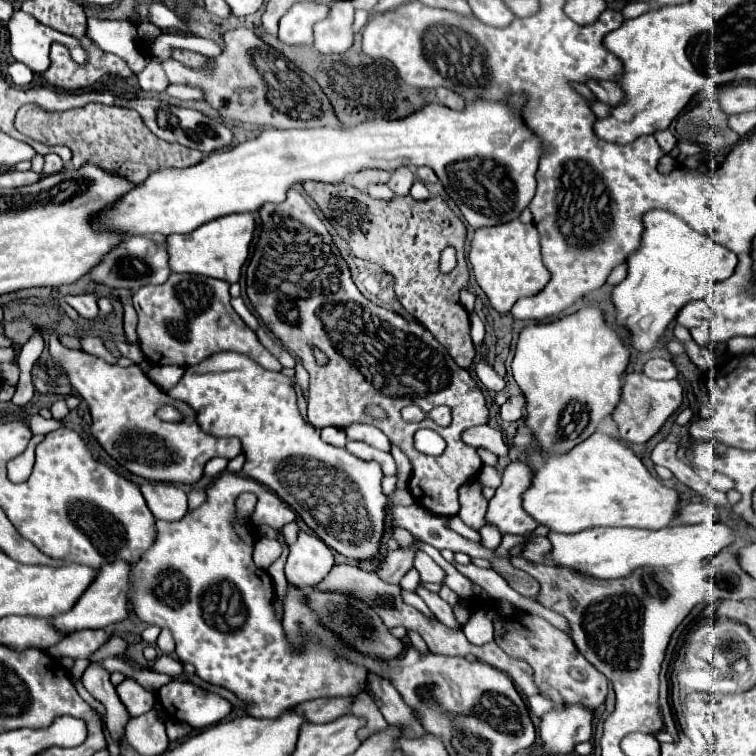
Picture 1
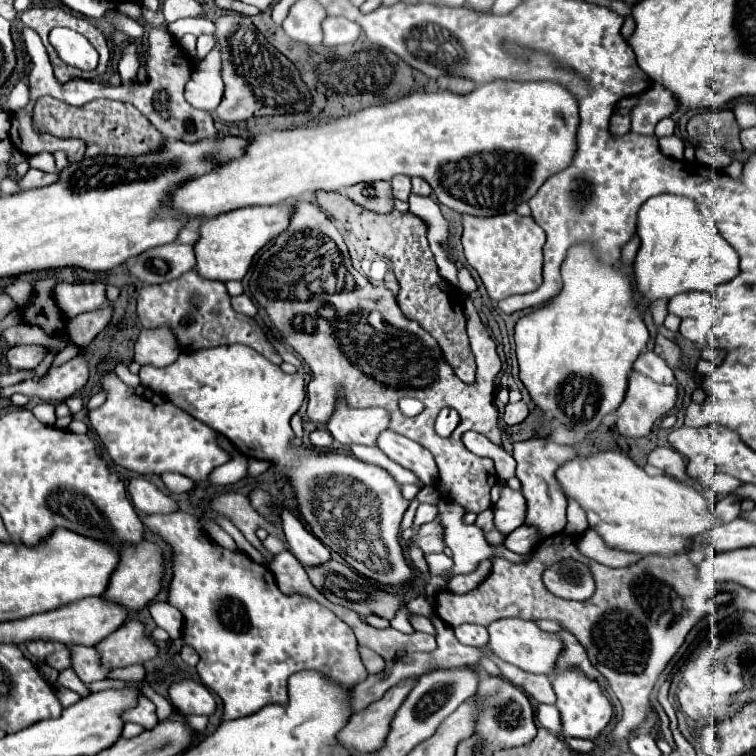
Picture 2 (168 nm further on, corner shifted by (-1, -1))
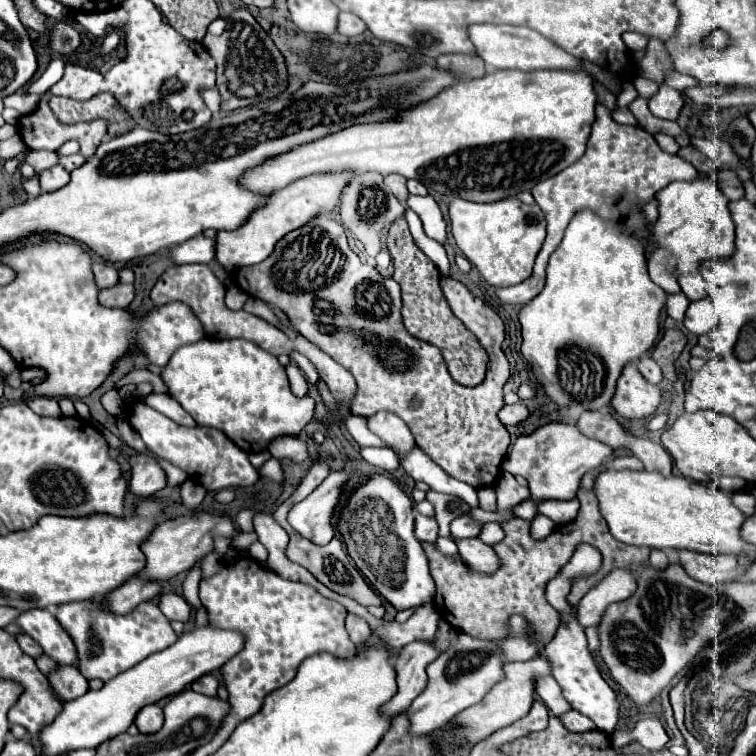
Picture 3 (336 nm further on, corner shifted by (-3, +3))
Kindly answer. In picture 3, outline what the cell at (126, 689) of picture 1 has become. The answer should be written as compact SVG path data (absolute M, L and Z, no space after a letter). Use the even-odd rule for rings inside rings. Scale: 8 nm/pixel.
M146 705L138 715L136 715L136 727L142 735L150 735L162 729L164 723L164 713L158 705Z

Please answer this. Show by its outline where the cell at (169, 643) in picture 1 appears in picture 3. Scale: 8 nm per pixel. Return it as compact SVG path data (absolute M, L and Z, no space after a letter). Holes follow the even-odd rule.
M162 593L158 607L170 621L184 621L186 623L192 613L192 607L188 605L188 601L176 593Z

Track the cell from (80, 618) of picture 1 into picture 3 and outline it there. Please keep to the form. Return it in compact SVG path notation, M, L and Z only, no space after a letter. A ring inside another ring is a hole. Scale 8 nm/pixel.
M206 511L178 517L172 521L164 521L154 529L154 533L142 545L142 551L146 553L146 567L138 575L158 579L158 581L168 581L174 575L192 569L196 565L196 561L200 561L208 553L212 553L216 537L232 537L234 533L236 533L236 521L232 517L206 513Z

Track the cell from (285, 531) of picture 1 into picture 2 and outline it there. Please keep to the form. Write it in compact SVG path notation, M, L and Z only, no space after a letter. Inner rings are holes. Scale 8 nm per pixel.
M268 535L262 543L264 543L264 547L266 547L270 553L274 553L274 555L278 555L278 553L282 553L282 551L288 549L286 541L280 539L280 537L276 537L276 535Z

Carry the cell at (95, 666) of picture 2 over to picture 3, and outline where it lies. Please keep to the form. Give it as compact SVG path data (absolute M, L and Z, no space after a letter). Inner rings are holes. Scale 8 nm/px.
M30 609L30 611L24 611L24 613L20 613L16 623L56 663L74 665L74 659L76 659L74 643L66 635L66 631L62 631L60 623L56 621L56 617L48 609Z

